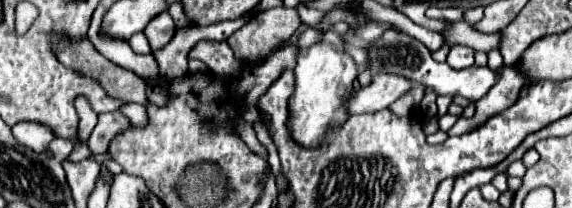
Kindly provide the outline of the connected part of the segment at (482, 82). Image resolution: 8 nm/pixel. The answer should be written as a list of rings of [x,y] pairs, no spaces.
[[[394,29],[386,31],[382,35],[382,39],[378,39],[368,49],[368,53],[370,53],[370,71],[372,73],[382,71],[382,73],[402,75],[414,83],[420,83],[420,85],[432,89],[438,95],[462,95],[462,97],[472,99],[472,101],[478,101],[480,97],[484,97],[490,91],[490,87],[498,81],[498,75],[500,75],[500,71],[492,71],[488,65],[484,65],[484,67],[472,65],[470,69],[456,71],[448,63],[434,61],[430,51],[420,41],[408,37],[402,31],[394,31]]]

